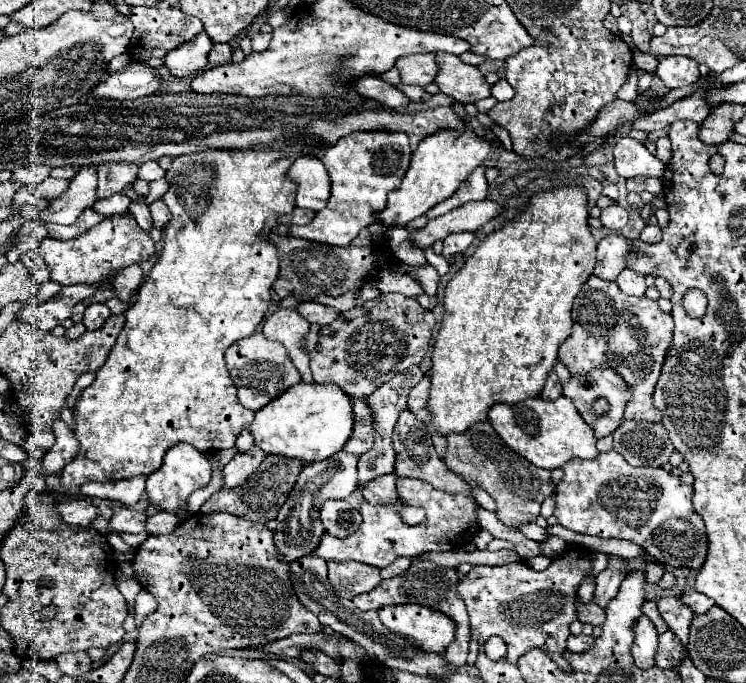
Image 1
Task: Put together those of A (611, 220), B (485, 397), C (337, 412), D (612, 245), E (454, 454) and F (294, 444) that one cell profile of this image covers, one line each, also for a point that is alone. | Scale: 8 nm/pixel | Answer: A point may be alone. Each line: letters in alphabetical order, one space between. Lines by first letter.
A
B
C F
D
E

